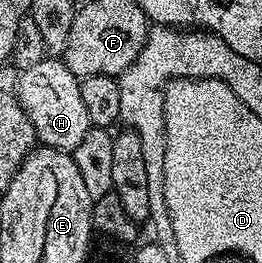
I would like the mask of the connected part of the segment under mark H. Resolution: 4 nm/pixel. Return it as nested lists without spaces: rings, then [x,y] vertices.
[[[45,58],[38,66],[23,69],[18,94],[22,110],[26,118],[30,118],[36,139],[43,147],[72,150],[86,138],[90,125],[82,102],[80,80],[65,66],[63,59]]]

